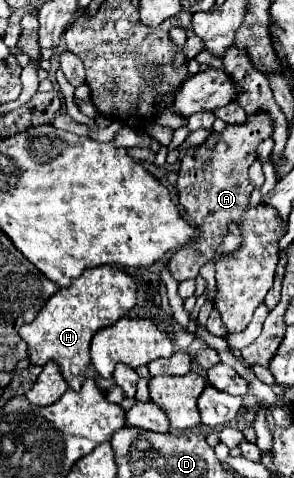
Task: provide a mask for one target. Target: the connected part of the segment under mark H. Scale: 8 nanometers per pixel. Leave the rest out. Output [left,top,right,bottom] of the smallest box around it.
[20,265,136,407]

